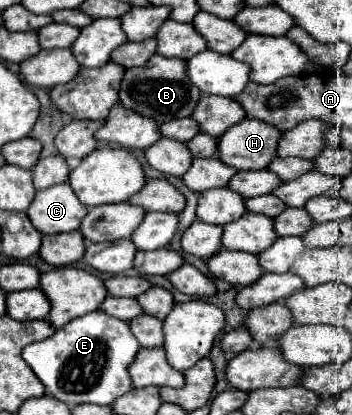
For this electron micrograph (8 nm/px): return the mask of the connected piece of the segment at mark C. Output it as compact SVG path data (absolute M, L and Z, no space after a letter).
M67 183L37 191L31 207L27 209L27 217L33 227L43 235L75 231L87 207L75 197L73 189Z

